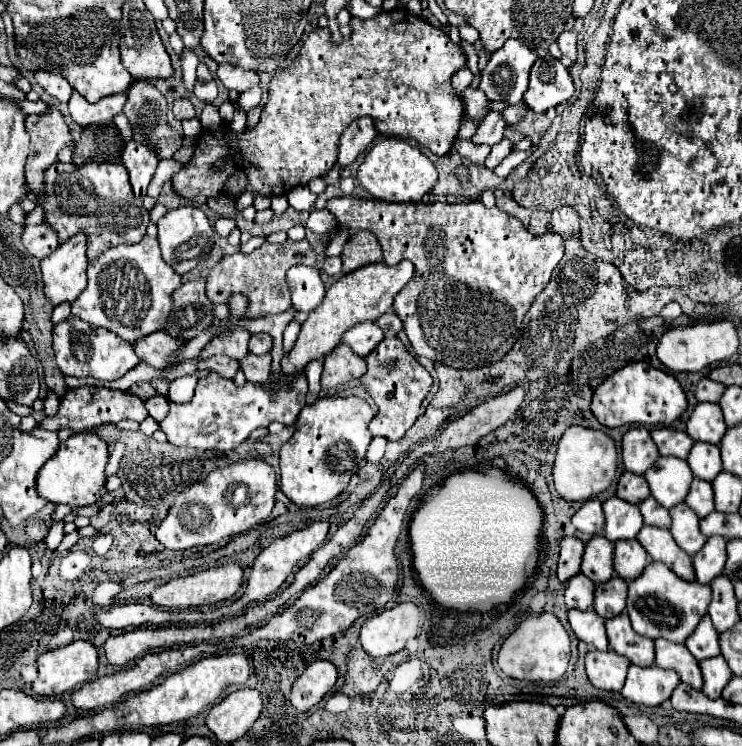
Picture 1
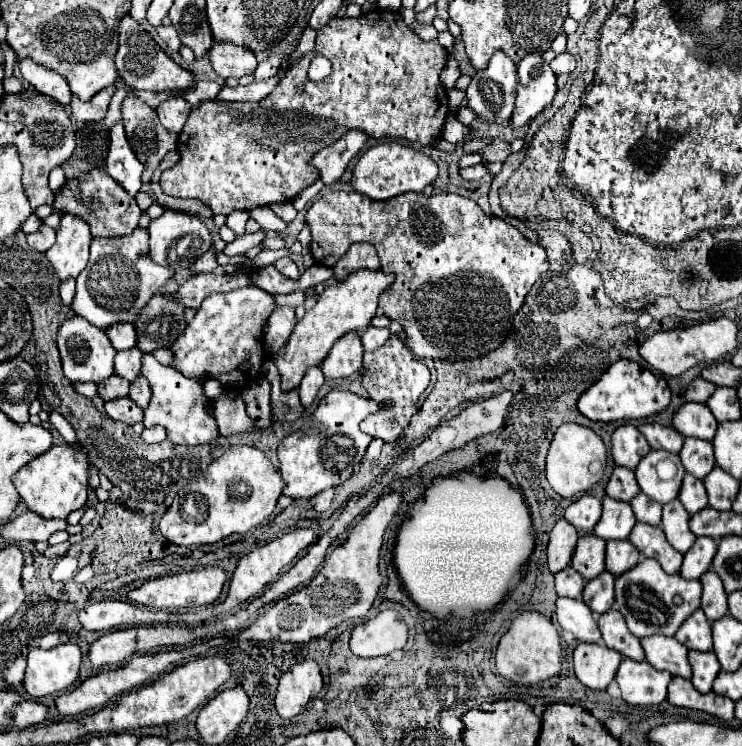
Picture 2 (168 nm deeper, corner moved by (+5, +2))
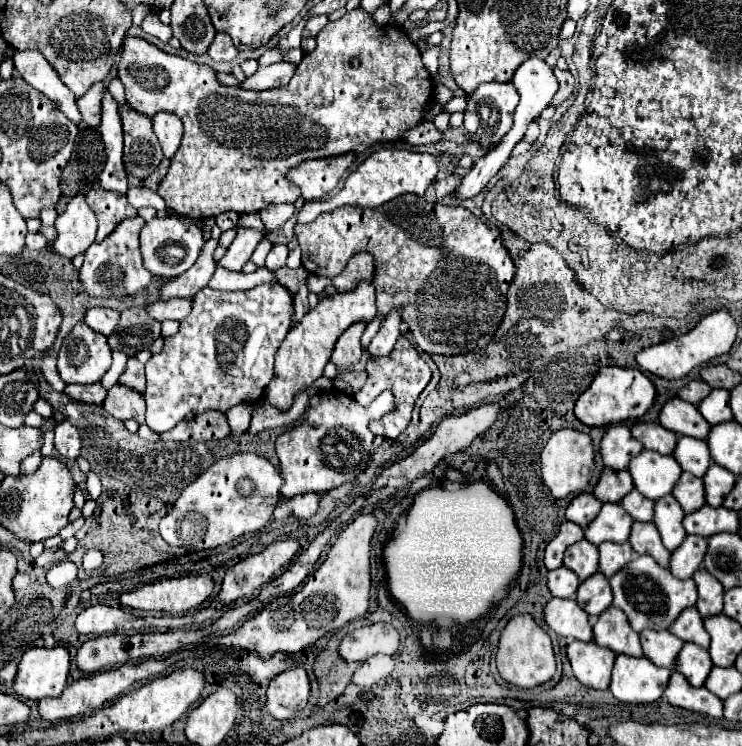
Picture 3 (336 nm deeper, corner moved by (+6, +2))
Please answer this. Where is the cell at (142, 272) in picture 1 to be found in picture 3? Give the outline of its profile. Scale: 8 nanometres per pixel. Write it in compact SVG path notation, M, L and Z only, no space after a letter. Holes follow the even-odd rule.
M140 216L126 218L124 222L120 222L120 226L116 226L116 230L108 238L104 238L102 242L94 242L86 250L84 264L78 276L86 294L90 294L92 298L126 300L126 298L132 298L136 292L144 290L154 280L154 276L142 266L142 254L140 254L140 242L138 242L142 226L144 226L144 220Z

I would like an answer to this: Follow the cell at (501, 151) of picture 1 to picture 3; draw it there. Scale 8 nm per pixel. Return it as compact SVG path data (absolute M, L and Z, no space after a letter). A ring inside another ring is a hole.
M450 174L442 180L438 180L436 182L436 196L442 198L446 194L452 194L456 190L456 186L460 186L460 182L462 182L462 176L458 176L458 174Z

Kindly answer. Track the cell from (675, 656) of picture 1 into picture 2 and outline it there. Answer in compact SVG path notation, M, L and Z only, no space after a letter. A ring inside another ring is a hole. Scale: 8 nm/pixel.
M647 636L641 640L647 662L659 670L667 670L673 676L691 678L691 666L687 662L687 648L675 638Z

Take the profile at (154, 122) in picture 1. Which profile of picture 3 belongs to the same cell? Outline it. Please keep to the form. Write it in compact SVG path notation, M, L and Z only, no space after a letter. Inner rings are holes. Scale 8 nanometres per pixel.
M124 108L122 110L124 124L124 164L128 174L144 180L148 178L164 158L158 138L152 130L150 118L144 114Z

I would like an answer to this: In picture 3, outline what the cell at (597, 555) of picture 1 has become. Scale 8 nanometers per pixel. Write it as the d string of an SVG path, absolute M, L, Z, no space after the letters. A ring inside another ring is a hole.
M588 540L572 544L564 554L564 566L570 568L580 580L586 580L598 570L598 548Z

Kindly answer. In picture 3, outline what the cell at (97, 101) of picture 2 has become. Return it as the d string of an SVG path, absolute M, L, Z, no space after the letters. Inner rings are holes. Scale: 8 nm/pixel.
M98 82L94 84L82 98L78 98L78 110L82 114L84 124L96 128L100 126L100 114L102 114L102 96L106 92L106 84Z

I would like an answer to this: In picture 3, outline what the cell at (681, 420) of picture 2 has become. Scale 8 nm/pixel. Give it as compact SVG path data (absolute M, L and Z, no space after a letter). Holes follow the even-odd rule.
M672 398L664 404L660 412L660 424L668 428L670 432L676 432L680 436L692 436L706 440L710 432L710 424L704 420L700 410L680 398Z

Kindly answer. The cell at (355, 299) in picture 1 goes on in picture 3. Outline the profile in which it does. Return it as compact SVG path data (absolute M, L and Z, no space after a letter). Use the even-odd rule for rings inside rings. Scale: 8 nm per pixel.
M360 282L350 292L336 292L332 296L324 296L316 308L308 310L302 322L290 328L284 342L280 344L280 350L276 352L274 378L266 386L266 400L280 410L288 410L292 406L294 394L300 390L306 390L316 378L322 376L322 370L328 364L328 358L340 334L354 322L360 322L360 320L370 322L376 316L374 300L376 298L374 298L372 282Z

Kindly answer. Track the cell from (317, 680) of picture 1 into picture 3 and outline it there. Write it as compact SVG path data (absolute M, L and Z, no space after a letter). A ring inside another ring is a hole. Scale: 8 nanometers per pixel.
M302 666L284 670L268 686L266 710L276 720L292 718L310 698L310 676Z

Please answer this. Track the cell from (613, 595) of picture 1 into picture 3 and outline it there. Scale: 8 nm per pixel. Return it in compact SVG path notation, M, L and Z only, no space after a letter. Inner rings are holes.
M600 572L586 578L578 588L576 602L590 616L602 614L612 604L612 590L610 590L608 578L604 578L604 574Z

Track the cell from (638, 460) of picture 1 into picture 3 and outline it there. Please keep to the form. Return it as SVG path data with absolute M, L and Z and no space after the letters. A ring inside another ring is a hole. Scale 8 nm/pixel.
M612 424L600 444L602 460L608 468L624 470L628 468L628 462L642 450L642 442L632 438L630 428L624 424Z

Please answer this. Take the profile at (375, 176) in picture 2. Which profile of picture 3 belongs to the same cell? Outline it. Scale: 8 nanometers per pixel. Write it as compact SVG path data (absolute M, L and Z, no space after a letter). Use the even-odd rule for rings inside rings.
M382 148L374 154L370 154L346 180L346 186L338 196L332 196L330 200L308 200L304 208L298 212L298 224L308 224L312 222L318 214L334 210L336 206L344 204L358 204L366 208L376 208L396 196L402 196L406 192L424 196L426 188L434 182L438 174L438 164L432 154L418 154L418 152L408 152L408 150L398 150L398 148Z

